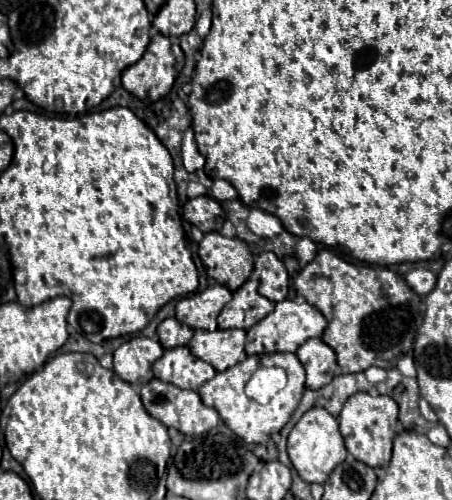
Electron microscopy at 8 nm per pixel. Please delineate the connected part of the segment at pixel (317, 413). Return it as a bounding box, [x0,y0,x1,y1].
[287,408,347,484]

